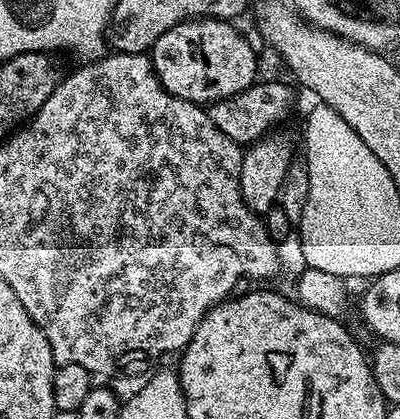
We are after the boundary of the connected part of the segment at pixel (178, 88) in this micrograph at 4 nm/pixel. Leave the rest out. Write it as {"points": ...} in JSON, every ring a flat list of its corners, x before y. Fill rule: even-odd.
{"points":[[201,16,165,30,149,49,151,65,155,67,163,89,191,104,206,106,256,83,255,52,235,26,229,20]]}

